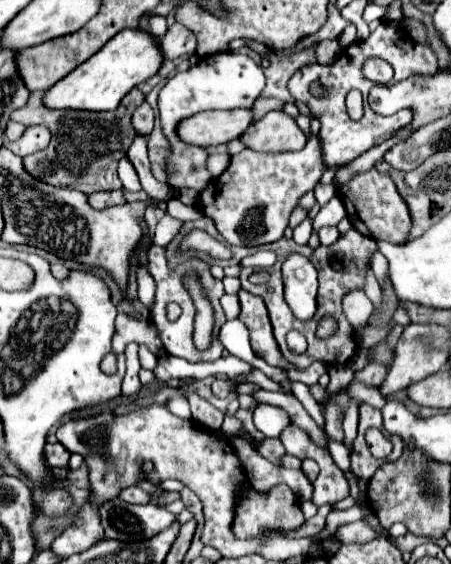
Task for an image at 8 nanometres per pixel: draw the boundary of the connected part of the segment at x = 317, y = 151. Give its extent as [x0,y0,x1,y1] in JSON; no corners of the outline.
[198,133,324,247]

